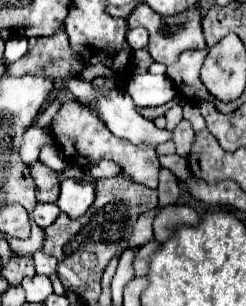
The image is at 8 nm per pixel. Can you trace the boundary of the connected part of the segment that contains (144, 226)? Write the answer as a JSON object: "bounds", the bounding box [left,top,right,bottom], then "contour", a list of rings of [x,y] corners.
{"bounds":[127,209,157,247],"contour":[[[151,209],[151,211],[147,211],[145,215],[141,215],[141,217],[135,221],[133,231],[131,231],[129,239],[127,239],[127,245],[129,245],[129,247],[145,245],[145,243],[149,243],[149,241],[153,239],[153,227],[151,227],[151,225],[153,225],[155,215],[157,215],[157,209]]]}

